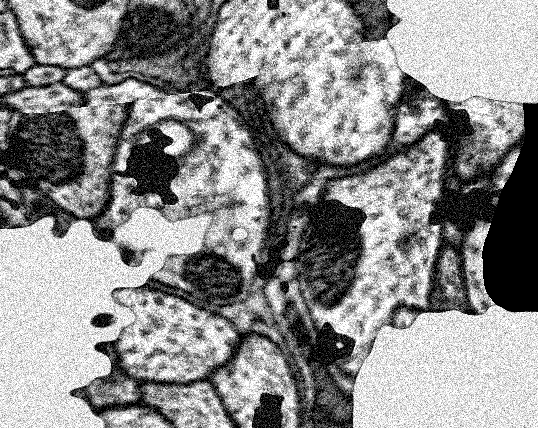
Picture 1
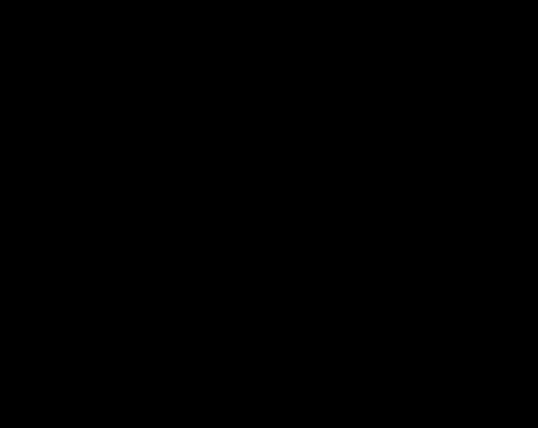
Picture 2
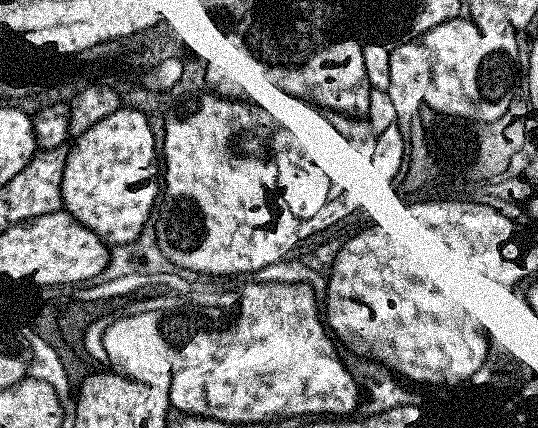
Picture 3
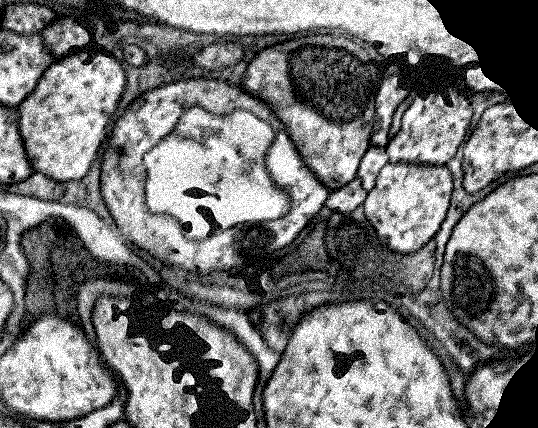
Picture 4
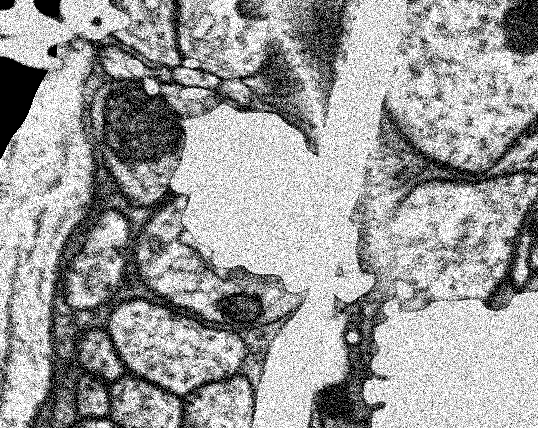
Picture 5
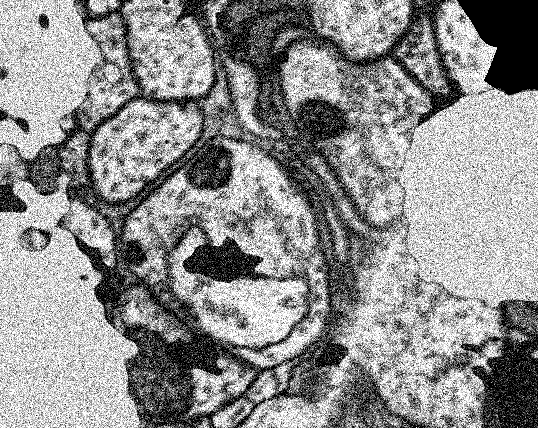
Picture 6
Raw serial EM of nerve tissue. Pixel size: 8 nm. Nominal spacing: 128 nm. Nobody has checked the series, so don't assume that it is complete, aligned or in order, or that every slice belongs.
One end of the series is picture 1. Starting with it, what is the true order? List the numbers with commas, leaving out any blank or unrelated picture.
1, 3, 6, 5, 4

